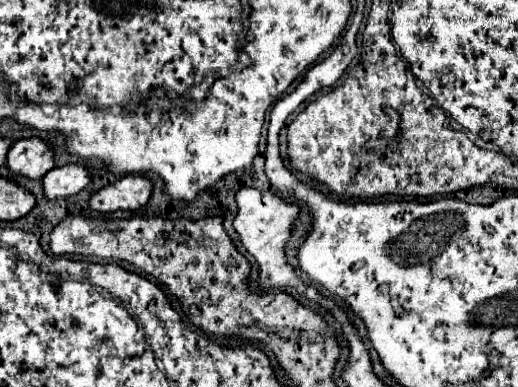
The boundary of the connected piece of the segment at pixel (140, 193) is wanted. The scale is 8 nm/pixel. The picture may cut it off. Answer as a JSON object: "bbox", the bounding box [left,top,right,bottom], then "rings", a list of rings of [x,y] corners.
{"bbox":[90,176,152,212],"rings":[[[124,176],[90,198],[90,208],[96,212],[136,210],[142,208],[152,196],[152,182],[144,176]]]}

